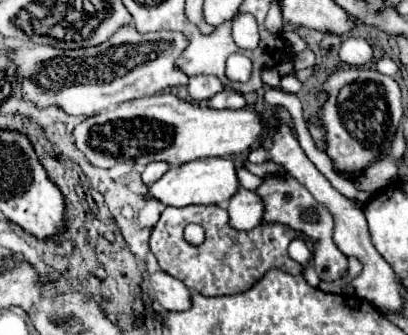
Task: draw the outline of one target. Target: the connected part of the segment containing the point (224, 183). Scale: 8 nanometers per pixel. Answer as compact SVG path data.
M211 157L189 161L183 165L171 165L169 171L147 187L145 197L157 199L169 207L187 207L187 205L225 205L229 197L237 191L237 175L231 159Z

